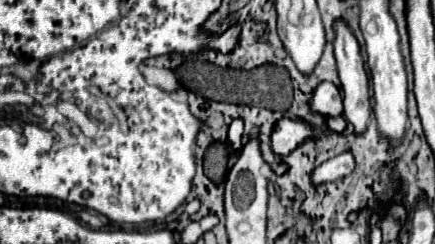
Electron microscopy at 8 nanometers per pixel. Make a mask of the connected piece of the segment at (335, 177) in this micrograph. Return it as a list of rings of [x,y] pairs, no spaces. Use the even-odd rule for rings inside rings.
[[[341,153],[325,163],[321,163],[319,167],[315,167],[315,171],[311,173],[311,181],[313,185],[321,185],[321,183],[329,183],[329,181],[339,181],[345,175],[349,175],[355,167],[353,155],[351,153]]]

